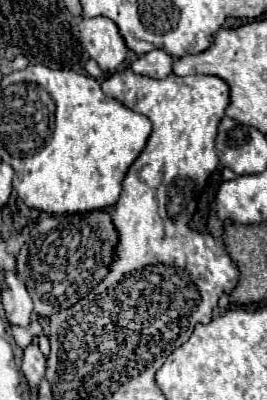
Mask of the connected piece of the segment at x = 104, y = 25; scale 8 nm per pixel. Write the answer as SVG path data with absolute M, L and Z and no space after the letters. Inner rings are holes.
M83 18L79 24L81 44L89 52L89 56L99 64L105 74L113 74L125 60L127 46L117 30L117 26L105 18Z

